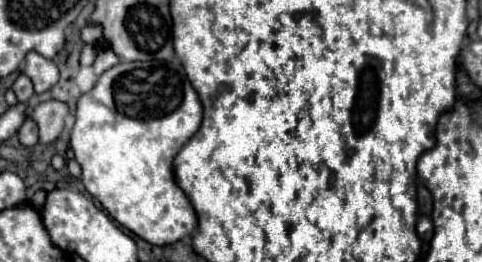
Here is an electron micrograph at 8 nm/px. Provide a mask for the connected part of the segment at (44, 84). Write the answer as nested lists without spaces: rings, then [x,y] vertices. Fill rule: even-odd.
[[[29,51],[25,57],[23,73],[33,81],[35,93],[43,93],[51,89],[59,81],[59,69],[51,59],[45,59],[43,55]]]

